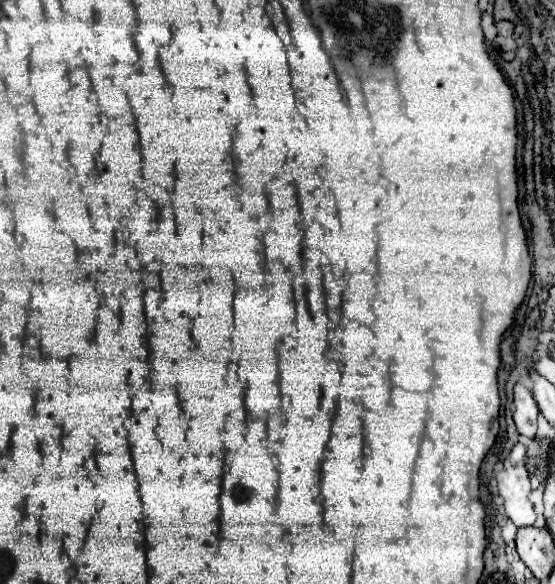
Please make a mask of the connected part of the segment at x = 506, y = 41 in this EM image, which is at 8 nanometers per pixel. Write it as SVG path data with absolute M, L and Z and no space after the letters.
M502 20L502 22L496 22L496 26L498 26L498 44L502 50L502 58L514 60L516 50L518 50L516 40L514 40L514 24L508 20Z

